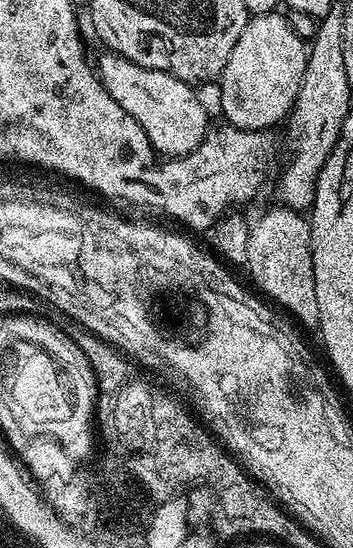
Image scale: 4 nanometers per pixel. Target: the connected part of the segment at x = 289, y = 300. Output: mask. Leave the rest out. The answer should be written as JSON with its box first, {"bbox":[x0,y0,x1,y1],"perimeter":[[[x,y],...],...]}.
{"bbox":[246,205,319,328],"perimeter":[[[276,205],[273,211],[266,212],[257,223],[253,222],[251,229],[250,250],[246,252],[246,271],[247,274],[252,274],[257,289],[261,291],[259,294],[265,300],[273,299],[268,301],[291,316],[301,328],[319,328],[318,293],[314,290],[312,264],[311,222],[301,212],[294,211],[287,205]]]}

